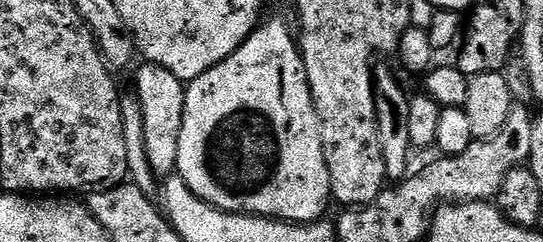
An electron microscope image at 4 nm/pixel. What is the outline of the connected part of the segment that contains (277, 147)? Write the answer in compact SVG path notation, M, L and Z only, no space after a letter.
M272 18L256 27L252 35L233 52L224 62L210 68L202 76L187 83L184 92L184 119L182 120L182 132L178 140L178 160L176 170L188 187L188 191L201 198L203 202L209 202L217 210L227 210L230 214L250 214L262 218L275 218L282 222L293 224L307 224L321 221L325 217L324 209L328 202L333 201L332 185L330 184L330 172L326 168L326 156L324 145L320 135L320 117L316 111L316 105L312 99L312 90L308 87L308 77L304 71L304 59L300 56L300 48L294 34L288 31L288 26L278 19Z

